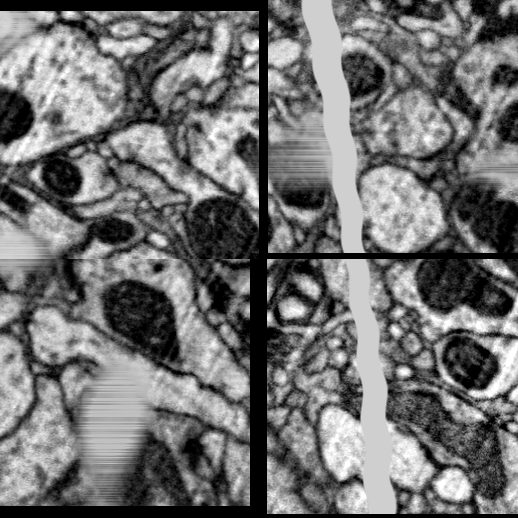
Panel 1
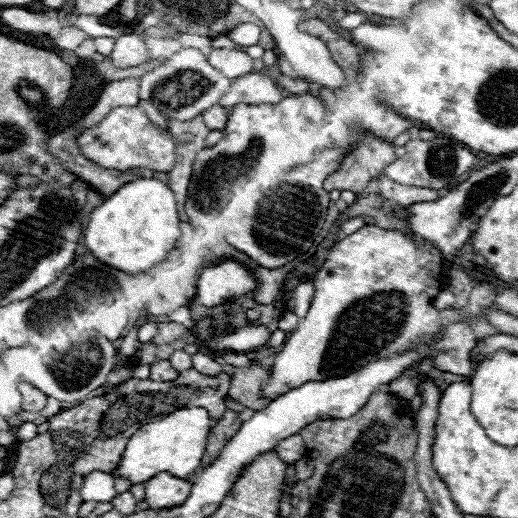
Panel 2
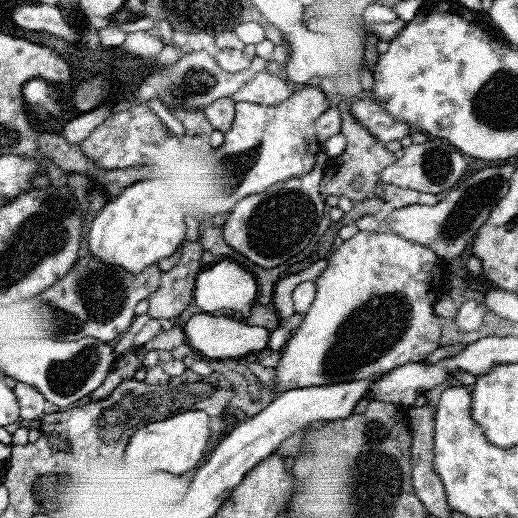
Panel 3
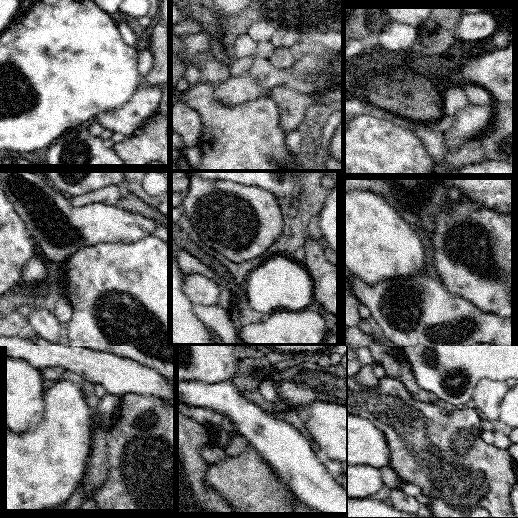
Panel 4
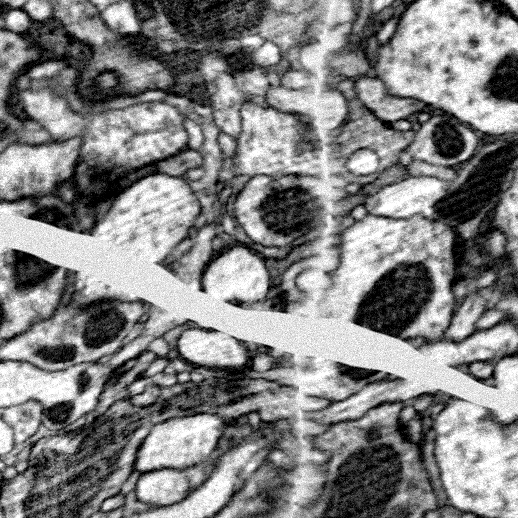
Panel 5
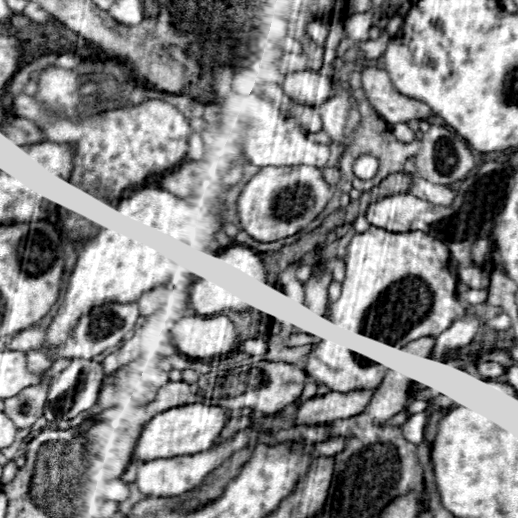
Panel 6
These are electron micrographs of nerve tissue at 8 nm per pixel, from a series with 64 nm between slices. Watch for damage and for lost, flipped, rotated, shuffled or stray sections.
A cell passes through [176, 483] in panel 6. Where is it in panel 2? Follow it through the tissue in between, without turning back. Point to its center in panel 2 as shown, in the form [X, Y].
[164, 491]

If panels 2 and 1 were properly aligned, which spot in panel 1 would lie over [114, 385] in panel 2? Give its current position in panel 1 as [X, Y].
[431, 383]

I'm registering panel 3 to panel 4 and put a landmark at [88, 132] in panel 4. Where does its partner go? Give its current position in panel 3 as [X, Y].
[423, 141]

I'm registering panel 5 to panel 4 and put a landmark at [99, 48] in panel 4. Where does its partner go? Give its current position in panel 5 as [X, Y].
[417, 40]

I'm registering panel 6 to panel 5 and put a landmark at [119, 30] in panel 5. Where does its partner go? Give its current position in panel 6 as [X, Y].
[120, 28]

